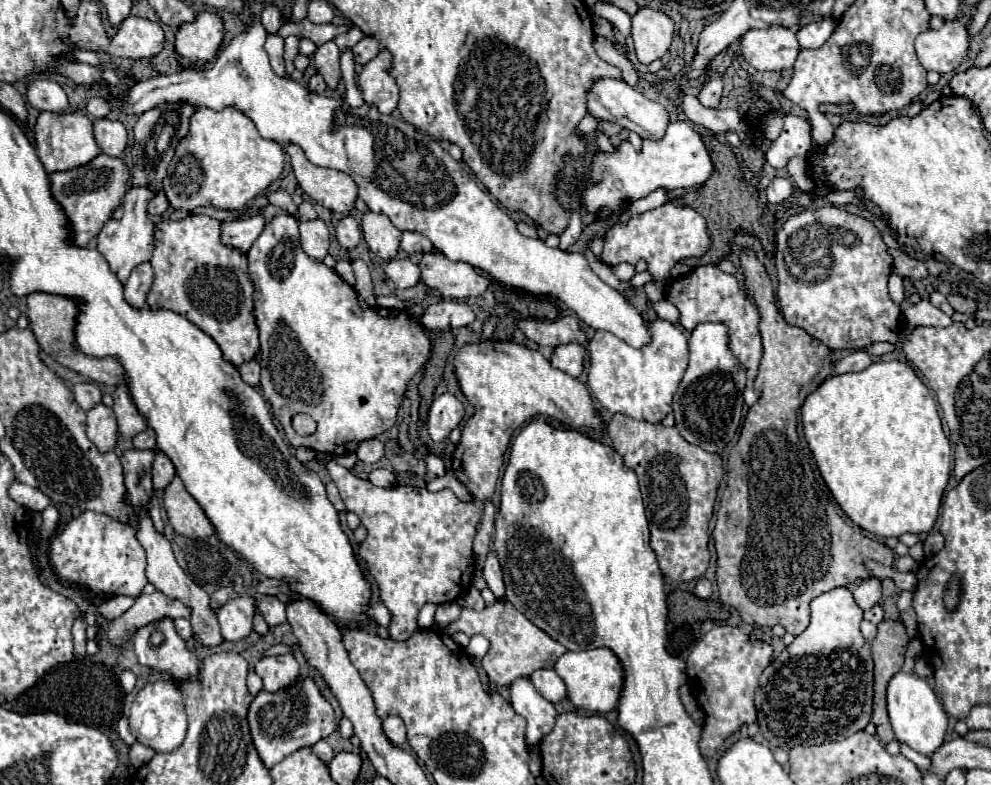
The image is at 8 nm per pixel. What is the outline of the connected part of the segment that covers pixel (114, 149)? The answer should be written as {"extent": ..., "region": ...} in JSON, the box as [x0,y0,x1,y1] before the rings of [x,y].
{"extent":[92,119,126,157],"region":[[[96,119],[92,121],[92,129],[98,147],[110,157],[120,157],[126,149],[126,127],[120,121]]]}

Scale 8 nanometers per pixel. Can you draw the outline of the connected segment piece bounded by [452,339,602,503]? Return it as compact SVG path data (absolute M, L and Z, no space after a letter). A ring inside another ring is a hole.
M494 339L468 343L454 357L454 373L464 397L476 411L462 427L458 453L454 451L452 455L452 471L476 501L484 503L492 497L512 431L536 413L554 417L570 427L596 427L602 423L594 411L590 391L578 379L554 369L540 351L526 345Z

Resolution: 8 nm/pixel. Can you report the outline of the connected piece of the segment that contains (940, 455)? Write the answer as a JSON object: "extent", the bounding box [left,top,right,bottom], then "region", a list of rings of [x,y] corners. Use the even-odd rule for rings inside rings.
{"extent":[802,361,950,537],"region":[[[878,361],[866,367],[860,373],[844,373],[844,375],[832,375],[820,387],[812,393],[802,403],[802,425],[804,425],[804,437],[808,441],[808,447],[818,463],[820,475],[826,481],[828,489],[832,491],[834,499],[842,507],[842,511],[864,531],[870,531],[880,537],[900,537],[902,533],[928,533],[934,527],[934,521],[938,517],[940,509],[940,499],[944,493],[944,487],[950,477],[950,443],[942,431],[942,421],[936,409],[936,399],[930,395],[928,387],[920,381],[920,377],[914,373],[914,369],[904,363],[904,361]]]}

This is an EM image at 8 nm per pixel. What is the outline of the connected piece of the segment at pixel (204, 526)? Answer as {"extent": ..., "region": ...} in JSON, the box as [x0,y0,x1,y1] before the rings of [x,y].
{"extent":[164,477,214,539],"region":[[[174,477],[172,483],[164,489],[164,507],[168,521],[176,533],[194,539],[202,539],[214,533],[214,527],[208,521],[206,513],[184,489],[180,477]]]}

